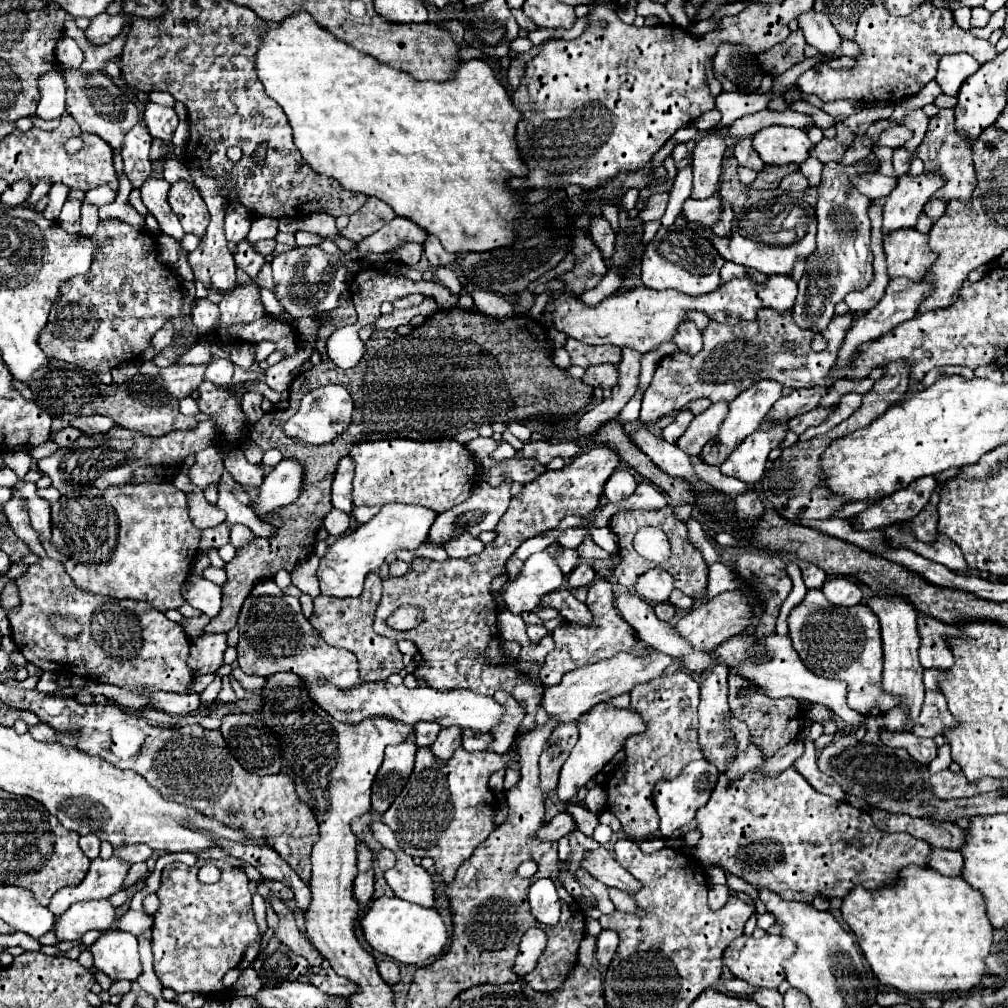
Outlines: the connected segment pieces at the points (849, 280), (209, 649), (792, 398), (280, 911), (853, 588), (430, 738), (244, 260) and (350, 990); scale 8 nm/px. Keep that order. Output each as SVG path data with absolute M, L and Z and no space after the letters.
M876 154L874 162L862 160L850 166L840 162L828 162L822 172L822 182L818 186L818 248L806 262L806 274L798 282L798 298L792 308L792 318L800 328L808 328L814 334L822 332L834 318L834 306L844 300L852 290L862 290L872 282L872 252L870 252L870 218L868 208L870 198L858 194L850 178L858 174L868 174L878 170Z
M202 634L192 642L190 666L194 666L194 674L214 674L222 666L222 656L228 648L226 638L226 634Z
M812 386L812 388L802 388L802 390L794 390L788 396L782 396L774 410L764 418L764 422L770 422L770 418L782 418L782 414L786 414L786 418L794 418L798 414L804 414L812 408L816 408L820 404L820 400L828 394L828 386Z
M272 900L270 906L274 908L274 912L278 914L278 928L276 928L276 936L278 940L288 946L294 954L302 956L308 960L310 966L320 966L322 964L322 956L318 954L318 950L300 934L296 922L294 922L294 914L286 908L286 904L282 900Z
M842 576L828 580L822 592L832 604L838 604L838 606L856 606L862 600L862 590L858 582Z
M418 722L414 726L416 732L416 746L432 746L438 732L442 726L438 726L436 722Z
M246 240L238 244L234 258L238 262L238 268L242 268L250 278L256 278L264 266L264 256L258 254L254 248L250 248L250 244Z
M328 966L328 968L320 970L318 974L314 974L310 982L314 986L318 986L326 994L338 994L338 996L344 996L344 998L348 998L348 996L352 996L352 994L358 992L358 984L350 982L344 976L338 976L332 966Z

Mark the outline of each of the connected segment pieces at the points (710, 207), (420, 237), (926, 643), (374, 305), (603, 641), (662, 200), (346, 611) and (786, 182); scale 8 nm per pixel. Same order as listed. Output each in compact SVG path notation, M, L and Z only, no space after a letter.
M714 194L714 196L704 198L704 200L688 198L684 202L682 214L684 214L686 220L696 220L696 222L702 222L706 226L712 226L712 224L716 224L720 220L722 198L720 198L720 194Z
M396 216L382 230L378 230L376 234L358 242L356 258L366 256L366 252L390 252L390 250L394 250L394 246L402 246L404 242L424 244L426 236L428 236L428 232L424 228L420 228L418 224L414 224L412 220Z
M918 616L918 634L920 634L920 664L924 668L948 670L954 664L954 654L948 644L948 638L964 636L962 630L954 624L940 622L932 616Z
M364 268L364 270L360 270L358 274L354 274L354 278L352 278L352 282L350 282L350 294L352 294L352 302L354 302L356 312L358 312L358 320L356 320L358 330L364 328L364 326L368 326L368 324L372 324L372 322L378 318L378 314L380 314L380 304L382 304L384 300L394 302L396 298L402 298L402 296L406 296L406 294L414 294L414 292L420 292L420 294L424 294L424 296L436 298L436 302L438 302L442 308L456 306L456 300L458 300L458 296L454 296L446 286L442 286L442 284L438 284L438 282L432 282L432 280L430 280L430 282L426 282L426 280L414 282L414 280L404 278L404 276L398 276L398 278L396 278L396 276L390 276L390 274L386 274L386 272L376 270L376 268Z
M594 582L588 590L588 602L590 606L590 612L594 614L594 626L578 626L578 624L572 624L572 622L564 622L562 626L558 626L552 636L554 636L554 650L546 656L544 660L544 666L540 670L540 680L546 684L546 686L554 686L562 680L562 676L574 668L580 668L580 666L586 666L586 664L594 664L602 658L612 658L614 654L618 652L638 652L638 650L644 650L644 642L636 636L636 632L632 630L630 624L626 624L618 612L616 612L616 606L614 606L614 588L610 582Z
M654 192L648 202L646 202L646 208L640 212L640 220L644 222L650 222L650 220L658 220L662 218L664 210L666 210L666 204L668 204L668 198L670 198L670 192Z
M368 574L364 582L364 592L356 598L336 598L336 596L322 596L322 594L314 598L314 614L310 618L310 624L320 632L320 636L330 646L346 648L356 654L364 682L384 680L386 676L398 674L404 668L402 652L398 650L396 642L372 630L372 618L374 618L374 610L376 610L380 596L382 596L380 576Z
M794 172L794 174L786 174L780 182L780 188L782 190L792 190L792 192L800 192L800 190L806 190L808 184L806 184L806 178L800 174L800 172Z

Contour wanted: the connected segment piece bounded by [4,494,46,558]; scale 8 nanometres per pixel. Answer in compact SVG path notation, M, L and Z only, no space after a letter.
M12 494L12 500L8 504L4 504L4 514L10 522L12 532L28 546L28 550L34 552L38 558L46 558L46 550L44 550L38 534L30 526L26 508L22 506L22 502L18 502L18 494Z

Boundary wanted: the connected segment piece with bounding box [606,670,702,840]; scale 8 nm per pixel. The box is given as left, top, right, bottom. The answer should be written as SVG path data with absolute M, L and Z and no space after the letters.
M686 672L662 674L650 682L634 686L630 692L630 710L638 712L646 724L642 734L626 740L626 758L606 782L608 810L622 822L622 830L632 838L648 838L658 830L658 814L654 808L652 792L660 780L676 778L692 760L702 758L698 744L698 680Z

